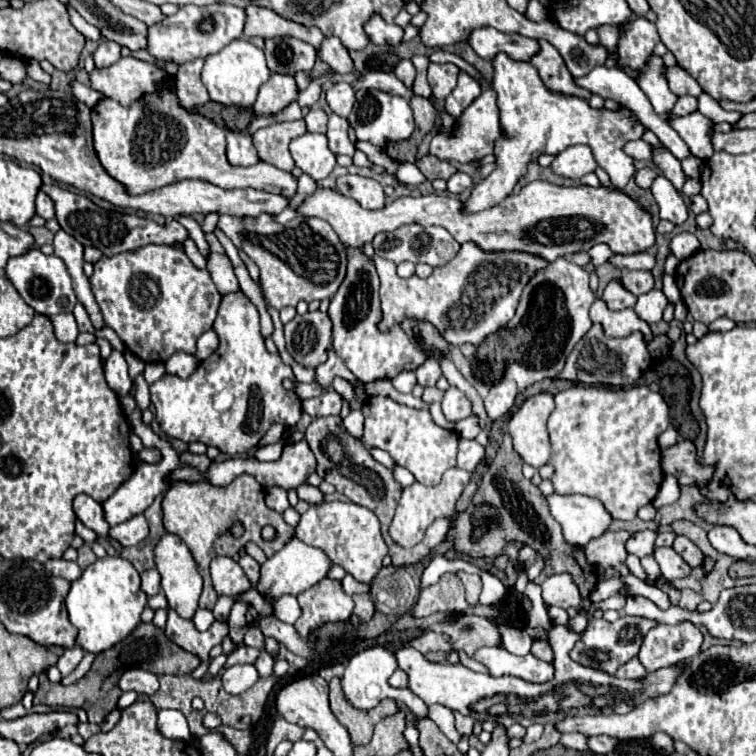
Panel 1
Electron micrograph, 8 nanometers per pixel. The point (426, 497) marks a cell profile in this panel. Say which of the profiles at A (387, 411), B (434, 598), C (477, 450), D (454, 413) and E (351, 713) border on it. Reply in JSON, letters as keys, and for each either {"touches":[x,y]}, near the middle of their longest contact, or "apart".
{"A":{"touches":[437,483]},"B":"apart","C":{"touches":[463,469]},"D":"apart","E":"apart"}

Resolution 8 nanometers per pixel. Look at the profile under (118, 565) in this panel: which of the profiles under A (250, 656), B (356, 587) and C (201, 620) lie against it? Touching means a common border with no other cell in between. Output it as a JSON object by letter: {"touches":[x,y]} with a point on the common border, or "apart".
{"A":"apart","B":"apart","C":"apart"}

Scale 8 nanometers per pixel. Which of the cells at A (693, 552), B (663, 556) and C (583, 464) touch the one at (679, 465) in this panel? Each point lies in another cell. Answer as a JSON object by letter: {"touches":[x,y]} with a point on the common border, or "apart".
{"A":"apart","B":"apart","C":{"touches":[659,463]}}

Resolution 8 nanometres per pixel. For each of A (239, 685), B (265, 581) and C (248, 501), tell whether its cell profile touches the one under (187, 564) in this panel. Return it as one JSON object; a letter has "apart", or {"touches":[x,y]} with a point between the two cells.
{"A":"apart","B":"apart","C":{"touches":[194,561]}}

